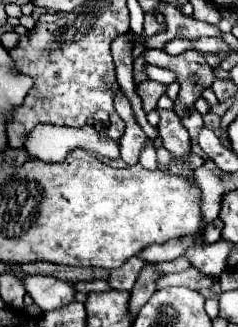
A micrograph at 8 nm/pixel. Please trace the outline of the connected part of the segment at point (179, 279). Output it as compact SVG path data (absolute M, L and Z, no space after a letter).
M193 267L181 271L181 273L173 273L173 275L163 275L155 281L157 289L165 289L165 287L173 287L173 285L179 285L179 287L187 287L187 289L205 289L205 287L211 287L215 283L215 279L207 279L205 275L199 275L199 271L195 271Z

